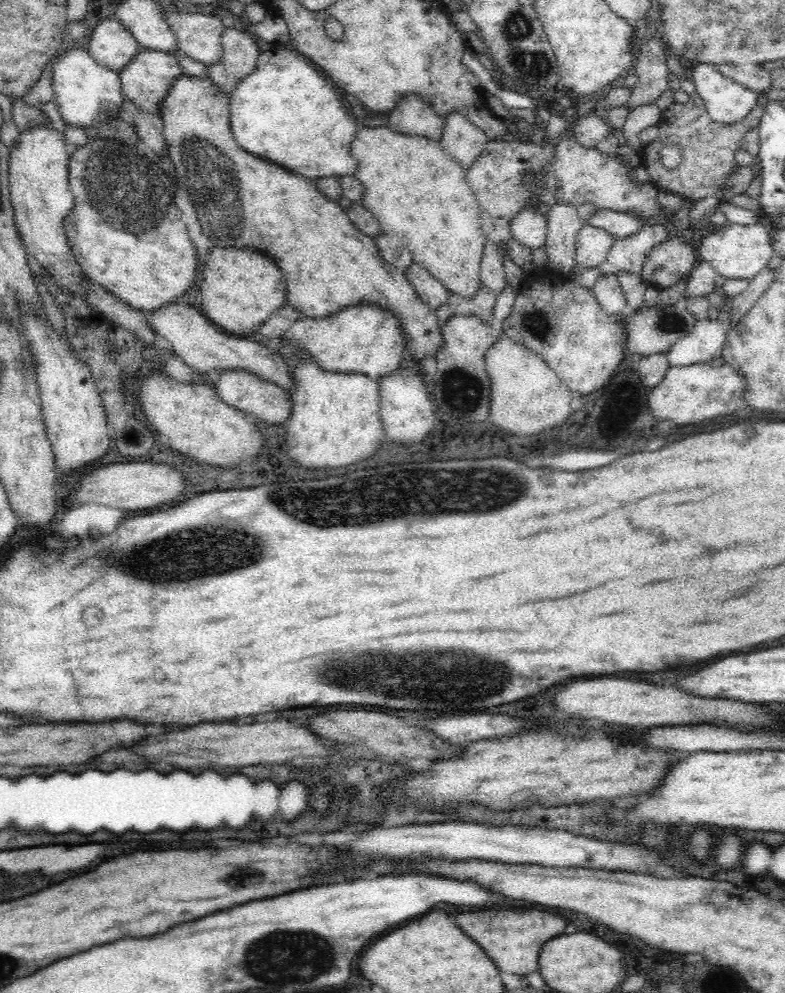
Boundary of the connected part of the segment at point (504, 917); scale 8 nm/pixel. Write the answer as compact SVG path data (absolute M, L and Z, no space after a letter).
M486 910L486 912L466 912L458 914L454 922L468 934L482 950L494 960L500 972L510 974L528 974L538 968L540 948L554 936L558 936L566 920L556 914L546 914L540 910Z

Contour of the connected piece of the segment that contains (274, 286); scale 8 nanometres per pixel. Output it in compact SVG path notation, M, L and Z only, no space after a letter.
M214 246L204 268L208 270L202 270L200 288L196 286L198 294L202 294L201 312L224 332L246 337L287 303L286 282L278 266L256 250Z

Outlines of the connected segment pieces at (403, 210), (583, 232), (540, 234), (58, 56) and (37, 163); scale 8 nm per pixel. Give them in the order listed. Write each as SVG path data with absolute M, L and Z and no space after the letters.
M460 111L450 112L443 118L444 130L439 141L424 136L408 136L389 126L358 130L350 146L351 155L357 162L354 177L364 189L360 203L379 221L382 232L399 238L408 247L413 260L449 291L460 296L474 296L481 284L479 270L485 234L480 207L466 180L466 169L480 156L489 138Z
M585 225L576 234L574 261L576 266L595 269L607 259L607 254L614 244L615 237L600 228Z
M534 208L518 210L518 214L510 220L510 235L514 241L530 247L543 248L546 240L546 216L539 214Z
M76 43L62 52L58 48L49 63L52 70L53 98L63 120L70 126L100 126L102 119L111 118L122 104L124 94L117 71L99 65L86 49Z
M34 124L29 130L20 131L10 147L8 180L10 202L27 252L34 256L41 268L52 275L61 288L82 297L83 272L66 243L64 233L66 218L74 206L74 195L68 187L69 149L63 135L51 124Z

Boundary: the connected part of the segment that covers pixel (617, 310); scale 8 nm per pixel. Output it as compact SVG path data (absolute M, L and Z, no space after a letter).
M604 274L604 276L598 276L591 290L606 314L615 316L627 312L625 294L616 275Z

